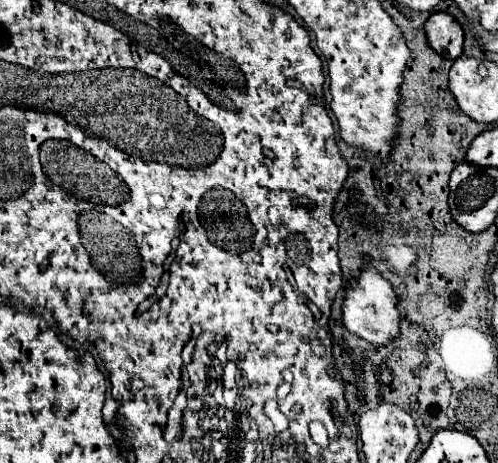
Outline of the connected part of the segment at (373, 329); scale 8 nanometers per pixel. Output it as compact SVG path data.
M366 265L358 277L358 285L346 293L342 311L344 311L344 325L348 331L356 333L358 337L374 343L384 345L400 333L400 313L394 307L396 293L392 285L370 265Z

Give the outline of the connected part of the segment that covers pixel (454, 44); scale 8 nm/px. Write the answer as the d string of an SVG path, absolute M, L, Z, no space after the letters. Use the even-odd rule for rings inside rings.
M432 13L424 25L426 41L444 59L458 59L462 55L464 31L448 13Z

